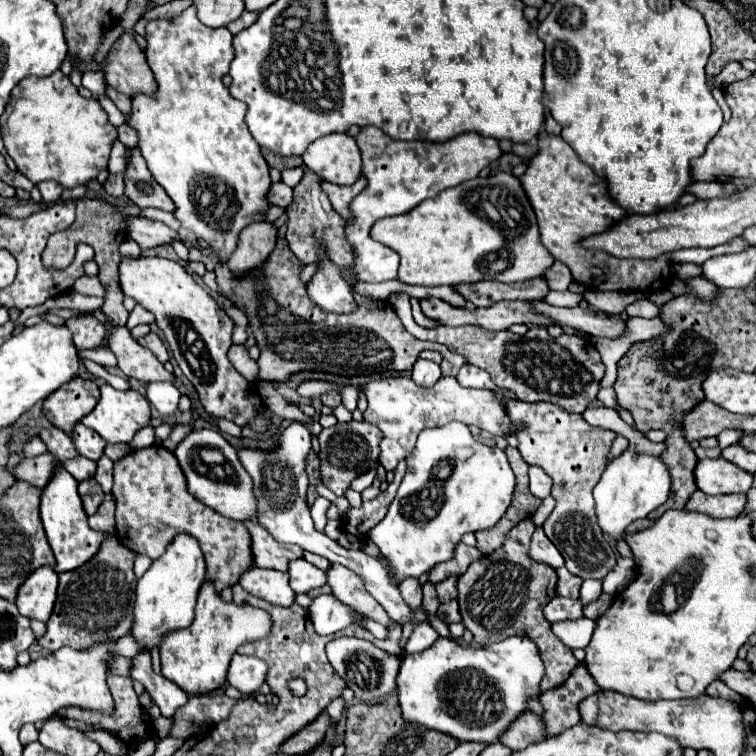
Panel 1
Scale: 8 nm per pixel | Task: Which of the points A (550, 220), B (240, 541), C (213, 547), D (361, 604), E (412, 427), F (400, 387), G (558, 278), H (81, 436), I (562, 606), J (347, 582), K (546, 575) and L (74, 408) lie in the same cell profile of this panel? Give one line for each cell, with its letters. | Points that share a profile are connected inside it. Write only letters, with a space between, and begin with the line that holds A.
A
B C
D J
E F
G
H
I
K
L

